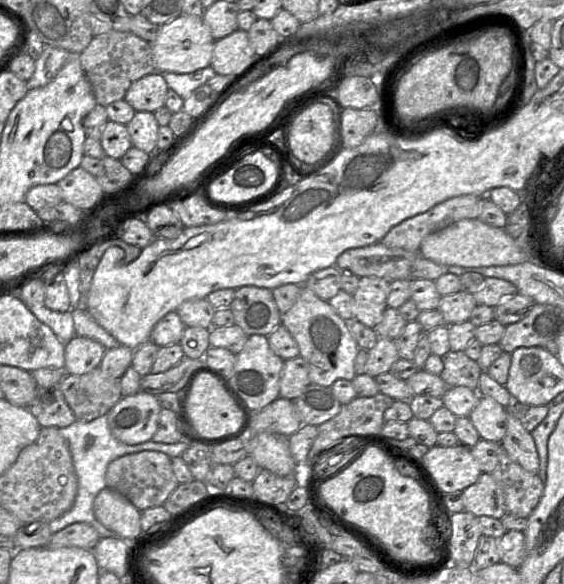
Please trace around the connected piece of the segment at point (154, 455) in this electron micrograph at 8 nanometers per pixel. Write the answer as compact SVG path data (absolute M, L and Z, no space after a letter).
M159 451L127 454L107 466L106 485L126 497L138 510L162 506L179 485L172 470L171 457Z

